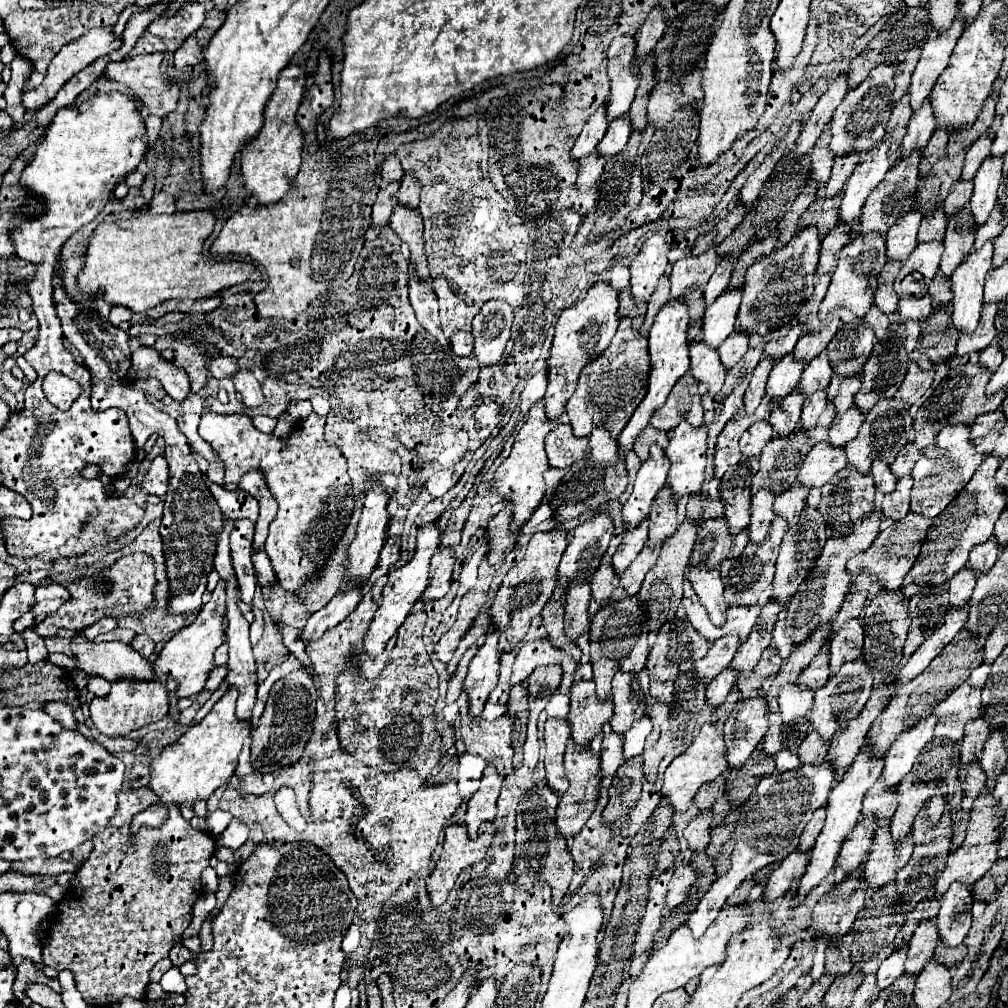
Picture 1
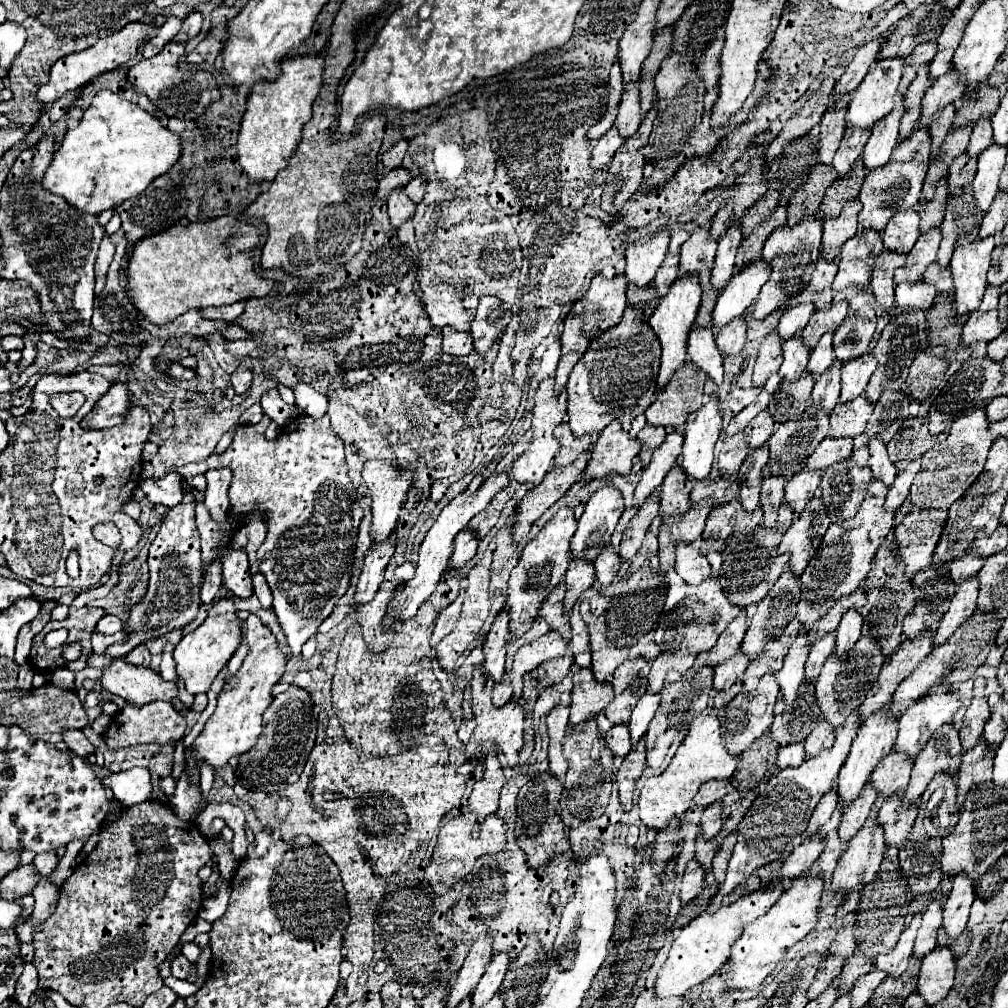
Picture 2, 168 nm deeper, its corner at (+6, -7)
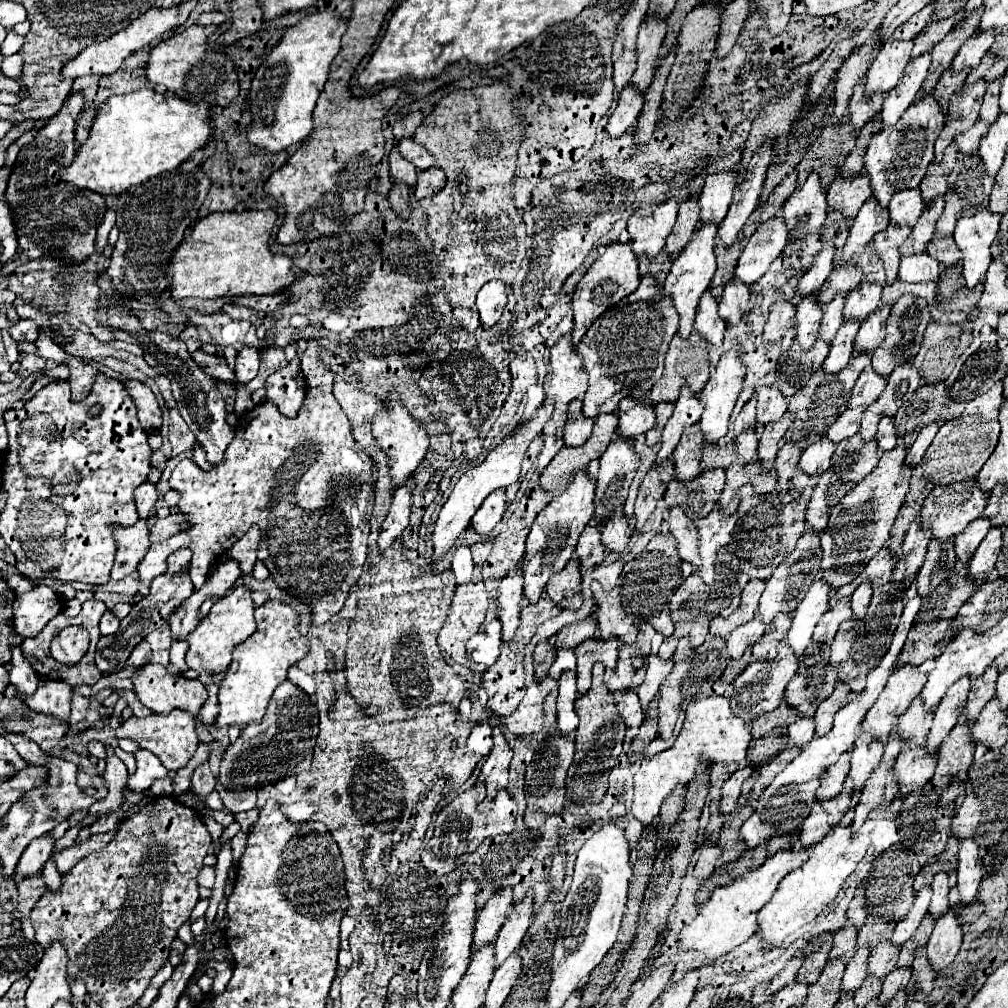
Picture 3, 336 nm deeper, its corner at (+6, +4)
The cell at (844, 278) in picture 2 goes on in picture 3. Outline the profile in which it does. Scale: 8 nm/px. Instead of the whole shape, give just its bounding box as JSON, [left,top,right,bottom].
[843,199,889,261]

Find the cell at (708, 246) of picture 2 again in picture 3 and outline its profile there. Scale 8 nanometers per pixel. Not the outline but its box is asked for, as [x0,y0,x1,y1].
[699,169,735,225]

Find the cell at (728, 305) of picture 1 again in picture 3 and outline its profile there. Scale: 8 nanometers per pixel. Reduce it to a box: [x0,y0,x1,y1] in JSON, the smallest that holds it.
[733,217,787,285]

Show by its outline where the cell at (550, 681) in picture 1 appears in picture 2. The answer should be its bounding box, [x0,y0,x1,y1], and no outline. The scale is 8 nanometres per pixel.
[537,650,573,686]

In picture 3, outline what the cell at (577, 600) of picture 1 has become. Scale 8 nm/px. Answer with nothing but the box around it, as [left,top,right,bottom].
[575,525,605,575]

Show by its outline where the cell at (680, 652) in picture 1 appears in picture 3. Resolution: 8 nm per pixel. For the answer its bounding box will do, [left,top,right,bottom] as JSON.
[659,573,743,659]

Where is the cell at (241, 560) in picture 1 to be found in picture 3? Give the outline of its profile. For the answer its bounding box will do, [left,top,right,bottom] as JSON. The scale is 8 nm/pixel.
[203,559,241,597]

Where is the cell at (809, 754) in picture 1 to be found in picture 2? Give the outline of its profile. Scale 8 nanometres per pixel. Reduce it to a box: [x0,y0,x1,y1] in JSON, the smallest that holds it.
[805,722,835,756]

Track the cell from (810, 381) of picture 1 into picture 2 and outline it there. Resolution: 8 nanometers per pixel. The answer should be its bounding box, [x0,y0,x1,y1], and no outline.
[807,330,835,378]

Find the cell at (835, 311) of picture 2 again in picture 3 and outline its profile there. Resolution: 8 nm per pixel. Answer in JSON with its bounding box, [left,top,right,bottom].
[817,267,863,309]

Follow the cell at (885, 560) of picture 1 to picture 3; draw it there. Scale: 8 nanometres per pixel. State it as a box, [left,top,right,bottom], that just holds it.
[921,479,989,541]

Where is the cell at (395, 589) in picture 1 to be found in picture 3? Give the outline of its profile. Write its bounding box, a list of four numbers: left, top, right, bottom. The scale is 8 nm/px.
[431,405,553,561]

